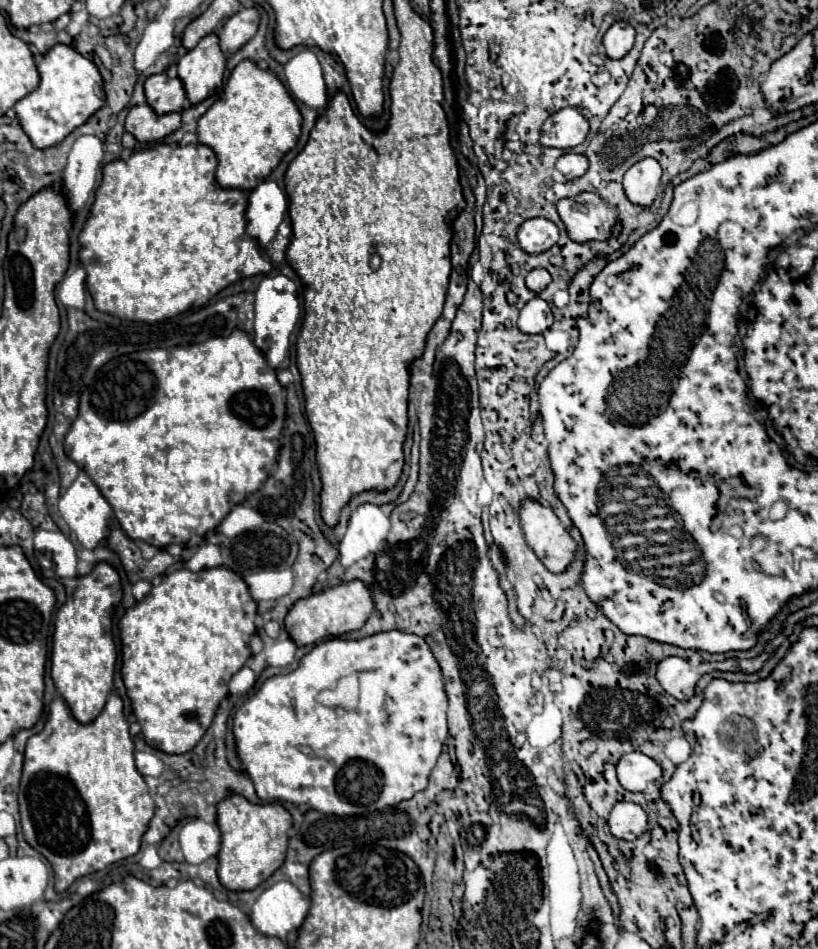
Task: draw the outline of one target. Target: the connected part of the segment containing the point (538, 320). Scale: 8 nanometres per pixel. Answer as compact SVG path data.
M534 297L532 301L528 301L522 307L522 311L518 315L518 329L522 333L530 333L530 335L544 333L550 329L552 321L554 321L554 317L552 317L550 305L544 299Z

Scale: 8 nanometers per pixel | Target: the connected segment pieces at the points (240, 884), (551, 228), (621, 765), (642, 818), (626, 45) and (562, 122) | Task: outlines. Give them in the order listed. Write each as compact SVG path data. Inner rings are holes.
M232 795L218 803L216 823L222 835L218 851L218 879L226 889L252 891L284 863L292 817L280 803L254 805L242 795Z
M544 217L526 219L518 227L518 247L530 255L548 251L552 245L556 245L556 241L558 241L558 227Z
M632 751L620 757L620 761L616 763L616 773L624 789L646 791L646 787L662 775L662 769L654 759L646 757L644 753Z
M616 803L608 817L610 833L618 839L632 841L648 829L648 815L636 803Z
M618 21L606 31L602 43L610 59L622 59L634 45L634 27L626 25L626 21Z
M566 107L550 115L542 125L540 145L572 149L580 145L588 135L588 121L574 107Z

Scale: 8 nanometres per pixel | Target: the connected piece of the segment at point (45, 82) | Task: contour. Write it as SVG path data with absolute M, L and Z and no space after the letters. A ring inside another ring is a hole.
M54 45L40 61L38 73L40 85L36 91L22 97L14 105L14 111L32 145L36 149L46 149L58 145L66 135L86 123L90 115L104 105L104 89L98 67L68 45Z

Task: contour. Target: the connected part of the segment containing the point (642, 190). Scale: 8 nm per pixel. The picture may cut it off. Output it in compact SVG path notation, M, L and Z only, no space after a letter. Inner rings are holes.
M642 159L632 165L624 175L626 197L640 207L650 207L658 195L660 187L660 163L656 159Z

